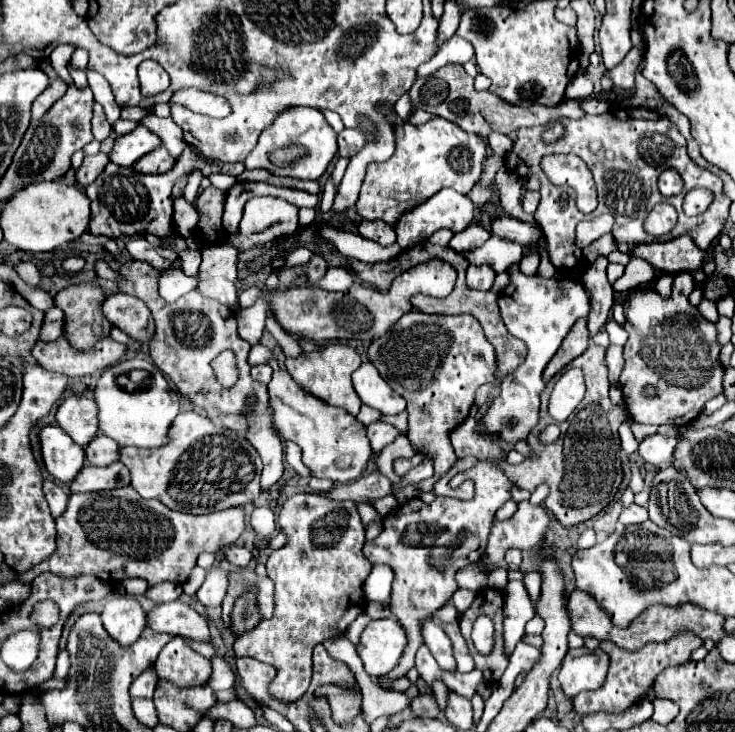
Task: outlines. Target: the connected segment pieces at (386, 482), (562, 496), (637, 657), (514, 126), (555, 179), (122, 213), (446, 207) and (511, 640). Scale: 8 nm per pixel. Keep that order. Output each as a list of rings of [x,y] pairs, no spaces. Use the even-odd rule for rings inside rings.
[[[375,470],[375,472],[369,472],[369,474],[361,476],[359,480],[336,485],[333,490],[329,490],[329,492],[325,492],[321,496],[335,501],[352,500],[357,502],[357,512],[359,512],[361,520],[367,526],[369,522],[379,520],[379,514],[365,502],[381,498],[381,496],[385,496],[389,492],[391,492],[391,480]]]
[[[591,344],[581,356],[577,356],[569,368],[581,368],[585,374],[587,394],[583,402],[577,406],[573,416],[561,422],[561,436],[551,446],[541,446],[537,442],[537,432],[551,424],[551,416],[541,412],[539,424],[527,436],[527,444],[531,446],[531,456],[525,458],[521,464],[511,466],[505,464],[505,474],[513,478],[513,484],[533,492],[539,484],[549,486],[549,496],[545,500],[545,508],[565,526],[575,526],[585,522],[607,508],[613,500],[615,492],[619,490],[623,472],[621,472],[621,446],[617,428],[625,420],[625,408],[615,406],[609,400],[609,380],[607,380],[607,362],[605,362],[605,348]],[[577,434],[577,438],[575,438]]]
[[[683,630],[677,636],[673,636],[667,642],[649,642],[647,646],[631,652],[625,650],[621,646],[617,646],[611,640],[601,640],[599,648],[605,650],[611,658],[611,666],[609,666],[609,674],[607,680],[603,682],[601,688],[591,690],[591,692],[581,692],[577,698],[573,698],[573,708],[579,714],[587,714],[587,712],[625,712],[631,706],[635,706],[637,702],[641,702],[645,698],[645,694],[651,690],[655,678],[659,672],[663,672],[667,666],[671,664],[683,664],[691,660],[691,652],[697,650],[699,646],[703,646],[703,640],[693,632],[693,630]]]
[[[447,64],[445,68],[439,68],[437,72],[433,72],[427,78],[427,82],[415,82],[409,90],[409,98],[411,98],[411,104],[415,110],[427,110],[431,114],[437,114],[449,122],[455,122],[465,132],[477,134],[483,140],[491,132],[509,134],[509,132],[517,132],[523,126],[539,126],[539,124],[557,122],[559,118],[583,116],[583,110],[579,108],[577,100],[567,100],[567,102],[555,104],[555,106],[533,104],[529,108],[523,108],[523,106],[513,106],[487,90],[479,92],[473,86],[473,78],[469,74],[465,74],[463,66],[459,66],[459,64]]]
[[[545,156],[541,168],[555,186],[571,186],[577,192],[577,208],[583,214],[591,214],[597,208],[597,188],[593,176],[579,156]]]
[[[185,146],[175,168],[161,176],[143,176],[139,172],[133,172],[133,168],[121,168],[121,166],[109,162],[103,176],[99,176],[93,184],[89,184],[85,188],[87,196],[91,198],[89,230],[93,234],[103,234],[113,240],[115,238],[131,238],[137,234],[155,234],[161,238],[167,238],[167,236],[181,238],[179,232],[175,230],[175,222],[173,222],[175,210],[173,210],[172,188],[179,178],[185,178],[195,170],[199,170],[203,176],[211,176],[217,172],[229,174],[229,176],[239,176],[245,170],[245,164],[221,164],[221,162],[215,162],[215,160],[209,160],[205,156],[191,152],[189,146]]]
[[[445,188],[445,190],[437,192],[435,196],[431,196],[429,200],[425,200],[425,204],[415,206],[413,210],[405,212],[405,214],[399,218],[399,222],[395,224],[397,244],[399,244],[403,250],[405,250],[405,248],[411,248],[411,246],[417,244],[417,242],[425,242],[433,232],[437,232],[437,230],[441,230],[441,228],[449,228],[449,230],[453,230],[453,232],[461,232],[461,230],[465,230],[465,228],[471,224],[473,212],[475,212],[475,206],[473,206],[473,202],[471,202],[467,196],[457,194],[457,192],[449,190],[449,188]]]
[[[511,580],[505,588],[505,652],[511,654],[525,634],[525,624],[535,616],[535,606],[521,580]]]

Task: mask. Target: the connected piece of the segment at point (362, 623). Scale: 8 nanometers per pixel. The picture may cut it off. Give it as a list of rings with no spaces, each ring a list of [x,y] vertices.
[[[361,614],[361,616],[359,616],[359,618],[349,626],[349,632],[345,632],[345,636],[347,636],[353,644],[357,644],[359,638],[361,638],[361,632],[363,632],[365,626],[369,624],[369,620],[371,620],[371,618],[369,618],[367,614]]]

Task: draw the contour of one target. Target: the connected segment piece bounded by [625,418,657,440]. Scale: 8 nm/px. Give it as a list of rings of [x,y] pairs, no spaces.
[[[627,418],[625,422],[631,426],[631,432],[633,432],[633,436],[635,436],[637,440],[643,440],[647,434],[655,434],[655,432],[657,432],[657,426],[645,426],[645,424],[639,424],[639,422],[635,422],[633,418]]]

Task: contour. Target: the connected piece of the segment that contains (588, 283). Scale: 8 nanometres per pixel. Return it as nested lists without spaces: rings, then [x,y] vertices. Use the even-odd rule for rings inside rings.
[[[601,256],[581,276],[581,282],[589,294],[589,304],[591,304],[591,312],[589,312],[591,336],[603,328],[609,316],[609,310],[613,306],[613,288],[611,288],[611,282],[607,280],[605,268],[607,268],[607,258]]]

